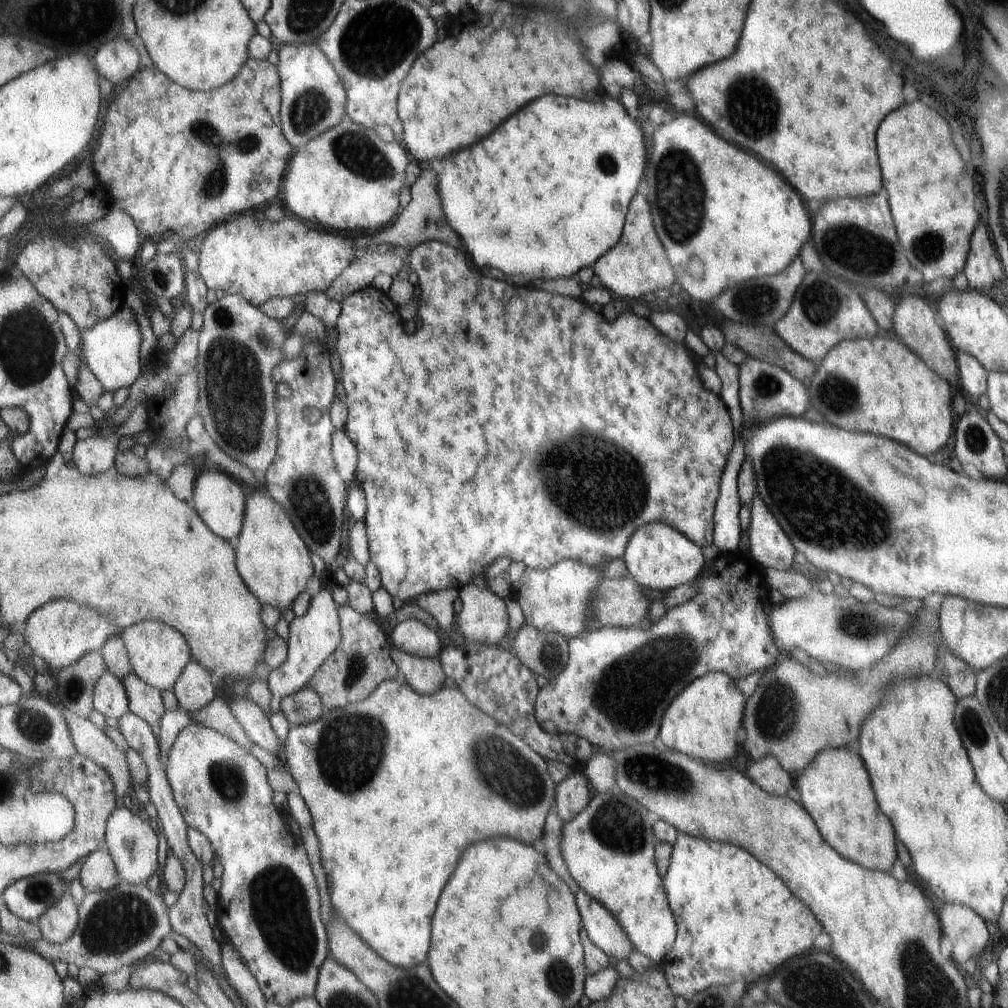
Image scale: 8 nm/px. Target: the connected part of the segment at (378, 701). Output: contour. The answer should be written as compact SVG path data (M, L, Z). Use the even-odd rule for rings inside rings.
M398 680L384 681L378 690L366 698L366 700L339 709L327 710L326 716L312 724L291 725L288 739L286 740L287 762L291 773L299 784L301 794L306 799L314 817L314 824L318 838L322 842L322 856L324 856L324 868L330 878L332 900L336 916L344 920L370 948L376 950L382 958L391 962L394 966L412 970L420 964L428 963L430 948L432 948L432 928L434 914L440 902L440 896L450 882L452 874L456 872L462 852L480 840L486 840L490 836L512 836L522 838L526 844L538 844L546 830L546 820L554 811L552 806L557 802L557 783L554 782L548 759L538 754L522 737L514 734L510 727L500 724L490 714L480 710L466 698L466 694L458 687L440 686L434 694L422 694L408 682L400 684Z

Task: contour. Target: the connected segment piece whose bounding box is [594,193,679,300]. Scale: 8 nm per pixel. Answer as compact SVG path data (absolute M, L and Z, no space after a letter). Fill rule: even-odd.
M638 193L638 196L633 200L633 205L630 207L630 214L627 218L627 226L622 240L616 248L613 248L606 256L603 256L594 266L597 275L602 280L602 285L608 287L612 292L624 296L624 298L640 298L646 300L646 295L651 297L659 295L661 290L668 290L679 282L677 271L674 268L673 262L670 260L666 246L658 234L656 220L652 216L650 210L650 202L646 196Z

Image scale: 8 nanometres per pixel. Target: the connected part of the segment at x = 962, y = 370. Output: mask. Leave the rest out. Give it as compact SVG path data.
M956 351L959 383L969 396L980 398L987 393L988 371L970 354Z

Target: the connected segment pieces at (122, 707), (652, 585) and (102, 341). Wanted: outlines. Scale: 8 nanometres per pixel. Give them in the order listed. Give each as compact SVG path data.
M110 670L98 682L95 707L108 718L118 721L131 712L130 695L124 681Z
M654 522L637 530L627 550L625 562L634 580L644 587L665 593L694 583L704 569L704 552L681 530L665 522Z
M124 305L110 320L100 322L88 332L81 332L83 343L82 355L88 361L94 374L104 384L108 392L118 392L122 388L131 389L142 377L142 342L144 330L138 322L138 314L134 308Z

